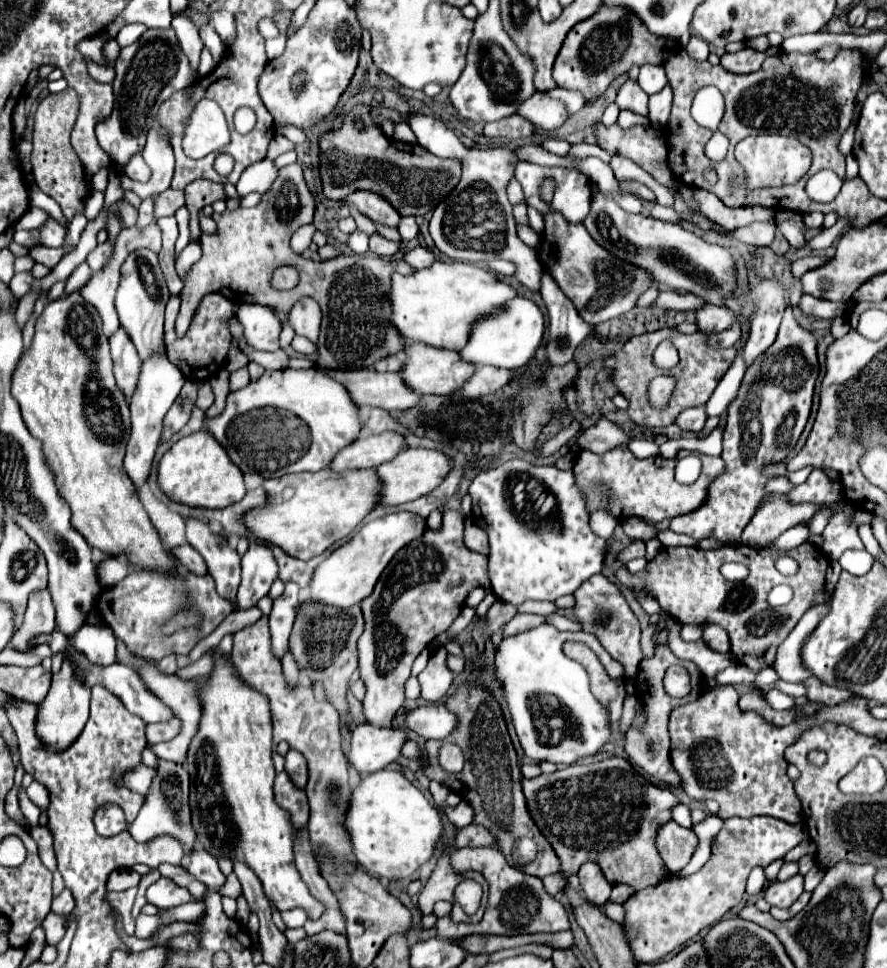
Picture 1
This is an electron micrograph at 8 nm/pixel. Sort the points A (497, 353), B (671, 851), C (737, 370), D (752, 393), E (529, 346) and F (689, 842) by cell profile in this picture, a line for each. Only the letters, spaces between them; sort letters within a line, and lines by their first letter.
A E
B F
C
D

